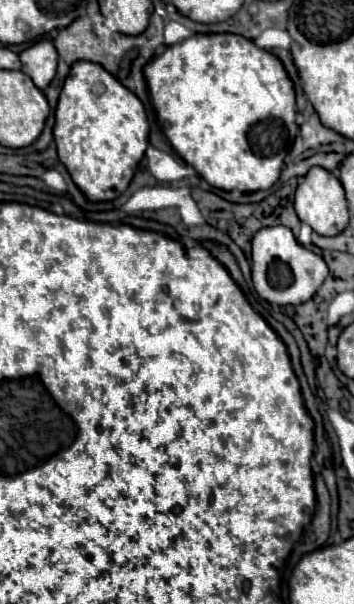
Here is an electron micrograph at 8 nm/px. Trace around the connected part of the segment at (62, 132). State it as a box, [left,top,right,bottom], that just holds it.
[54,62,148,202]

